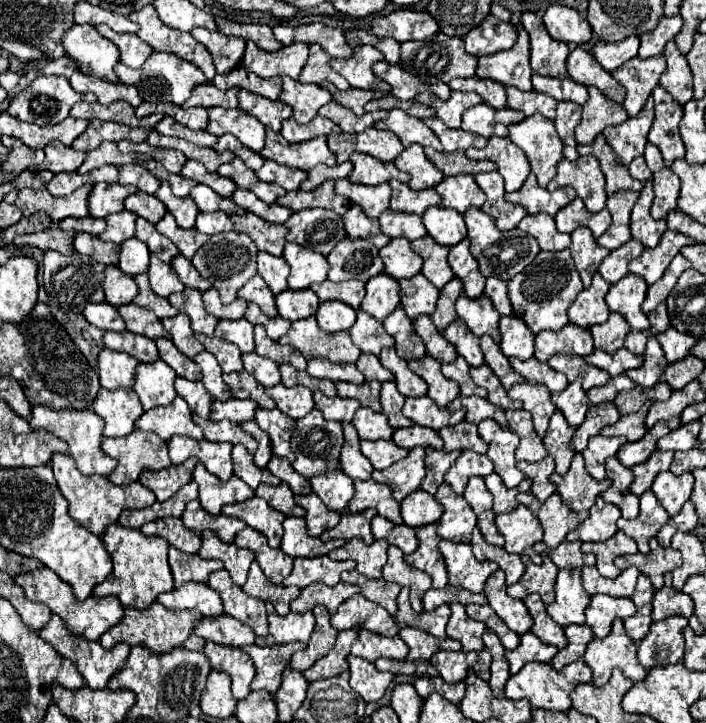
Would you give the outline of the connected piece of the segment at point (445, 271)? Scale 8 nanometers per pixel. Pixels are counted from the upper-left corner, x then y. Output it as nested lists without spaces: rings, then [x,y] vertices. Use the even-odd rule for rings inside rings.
[[[425,235],[425,237],[417,239],[417,241],[413,241],[413,243],[411,243],[411,249],[413,249],[417,255],[421,255],[421,259],[423,259],[423,271],[421,271],[421,273],[423,273],[437,289],[441,289],[445,283],[451,281],[453,271],[451,271],[451,267],[449,267],[449,263],[447,263],[447,253],[449,253],[449,249],[447,249],[445,245],[439,245],[439,243],[435,243],[429,235]]]

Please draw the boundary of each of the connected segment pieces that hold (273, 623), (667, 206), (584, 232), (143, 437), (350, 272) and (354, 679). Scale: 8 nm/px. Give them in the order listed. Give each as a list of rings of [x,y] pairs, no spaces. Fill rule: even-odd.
[[[267,605],[267,617],[269,617],[269,635],[257,637],[259,645],[277,645],[277,643],[289,643],[289,641],[301,641],[307,643],[311,637],[311,631],[315,627],[315,615],[313,611],[307,613],[289,613],[285,617],[277,615],[277,611]]]
[[[647,143],[645,147],[645,163],[653,173],[653,185],[655,185],[655,199],[651,205],[651,217],[653,219],[665,219],[665,215],[673,209],[677,209],[677,197],[679,197],[679,177],[663,163],[661,151]]]
[[[579,227],[571,233],[571,255],[575,261],[575,269],[581,275],[585,287],[591,285],[593,273],[597,273],[601,261],[609,255],[609,249],[597,245],[597,239],[591,235],[587,227]]]
[[[139,429],[131,431],[125,437],[103,439],[101,449],[105,455],[117,459],[117,467],[109,477],[117,485],[139,479],[141,471],[145,469],[159,471],[171,467],[167,443],[153,433],[143,433]]]
[[[345,237],[327,255],[327,261],[331,265],[329,271],[331,281],[347,281],[347,279],[369,281],[371,277],[383,273],[379,249],[373,243],[367,243],[367,239]]]
[[[349,655],[347,659],[349,659],[349,671],[351,671],[351,679],[349,679],[351,689],[359,693],[367,703],[379,701],[395,675],[377,671],[377,667],[371,661],[365,661],[361,657]]]

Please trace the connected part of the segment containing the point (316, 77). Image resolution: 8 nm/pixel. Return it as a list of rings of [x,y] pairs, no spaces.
[[[311,45],[309,47],[309,57],[307,57],[307,63],[305,63],[305,67],[299,75],[299,81],[317,85],[317,83],[327,79],[337,89],[349,89],[349,83],[329,67],[329,61],[331,61],[331,57],[319,45]]]

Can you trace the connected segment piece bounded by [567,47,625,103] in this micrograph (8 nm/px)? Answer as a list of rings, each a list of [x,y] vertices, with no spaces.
[[[575,47],[569,53],[567,59],[567,73],[573,81],[589,87],[595,85],[607,99],[615,101],[615,103],[623,103],[625,99],[625,91],[623,85],[617,83],[609,71],[605,71],[589,51],[585,51],[583,47]]]

